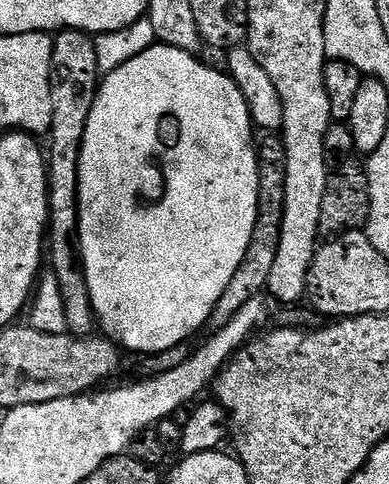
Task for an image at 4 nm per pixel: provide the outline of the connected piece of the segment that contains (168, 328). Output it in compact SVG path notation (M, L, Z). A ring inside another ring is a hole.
M155 43L148 51L136 55L116 71L105 74L99 84L92 115L82 144L80 179L78 180L78 232L82 268L86 270L91 307L94 316L107 329L105 332L123 350L153 355L189 342L189 337L209 322L218 300L242 266L246 252L252 248L254 228L258 225L258 153L254 150L256 126L250 117L250 107L240 87L230 78L229 72L198 61L195 54L185 53L171 45Z

